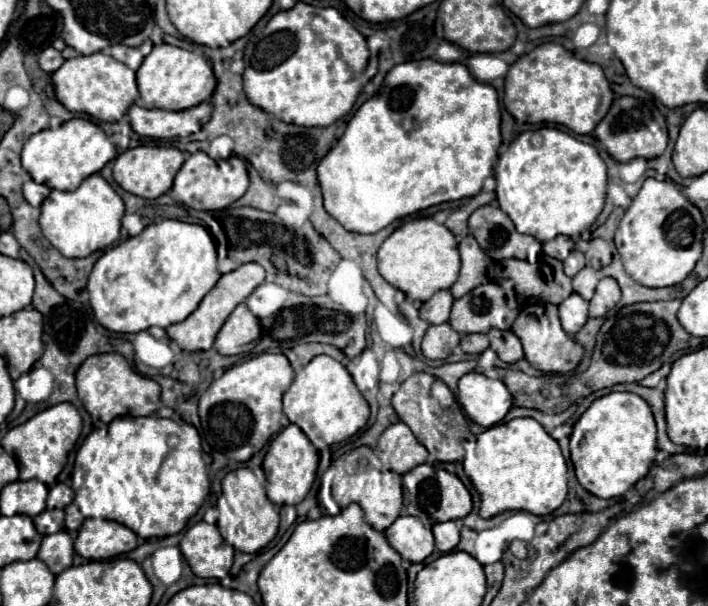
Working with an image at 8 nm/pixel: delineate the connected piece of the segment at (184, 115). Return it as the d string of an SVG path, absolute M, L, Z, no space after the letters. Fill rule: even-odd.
M212 101L200 103L200 107L190 107L188 111L160 111L142 109L132 105L128 109L128 119L132 129L142 137L152 139L172 139L188 137L196 133L212 115Z

